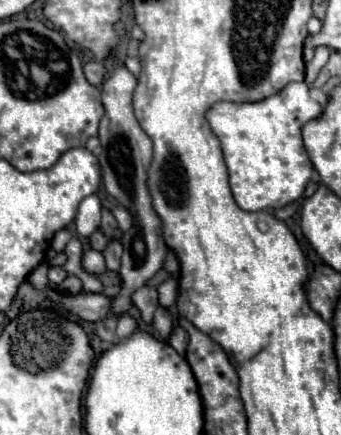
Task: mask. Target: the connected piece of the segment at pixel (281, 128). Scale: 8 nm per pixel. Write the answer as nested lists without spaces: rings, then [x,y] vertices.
[[[291,83],[259,103],[217,103],[209,109],[207,121],[221,139],[231,191],[241,209],[281,209],[303,195],[313,165],[303,147],[301,129],[321,113],[323,107],[311,99],[307,83]]]

